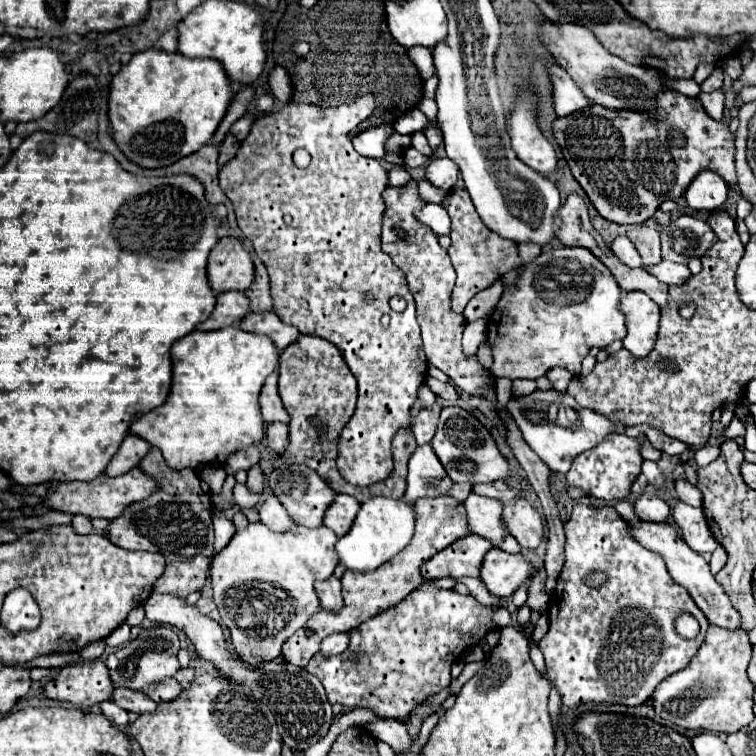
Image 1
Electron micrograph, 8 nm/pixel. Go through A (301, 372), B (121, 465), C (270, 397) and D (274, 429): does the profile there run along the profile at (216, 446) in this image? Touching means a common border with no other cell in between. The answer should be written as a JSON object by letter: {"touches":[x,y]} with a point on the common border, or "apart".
{"A":{"touches":[277,360]},"B":{"touches":[142,438]},"C":{"touches":[259,397]},"D":{"touches":[264,432]}}

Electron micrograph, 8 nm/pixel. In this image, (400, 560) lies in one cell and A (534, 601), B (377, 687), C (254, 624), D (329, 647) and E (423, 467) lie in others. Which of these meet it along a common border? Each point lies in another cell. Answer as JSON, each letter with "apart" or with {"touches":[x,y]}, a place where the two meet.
{"A":"apart","B":{"touches":[387,609]},"C":{"touches":[296,630]},"D":{"touches":[329,635]},"E":{"touches":[429,497]}}

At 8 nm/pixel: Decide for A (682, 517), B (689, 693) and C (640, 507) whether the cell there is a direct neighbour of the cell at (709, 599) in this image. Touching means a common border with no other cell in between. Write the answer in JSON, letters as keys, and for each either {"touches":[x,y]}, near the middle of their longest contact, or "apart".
{"A":{"touches":[683,539]},"B":{"touches":[724,627]},"C":{"touches":[655,521]}}

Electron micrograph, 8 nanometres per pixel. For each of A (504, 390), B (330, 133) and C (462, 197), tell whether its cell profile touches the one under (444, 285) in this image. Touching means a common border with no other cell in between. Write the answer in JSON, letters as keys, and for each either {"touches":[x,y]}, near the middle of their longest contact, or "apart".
{"A":{"touches":[494,392]},"B":{"touches":[404,275]},"C":{"touches":[454,284]}}

